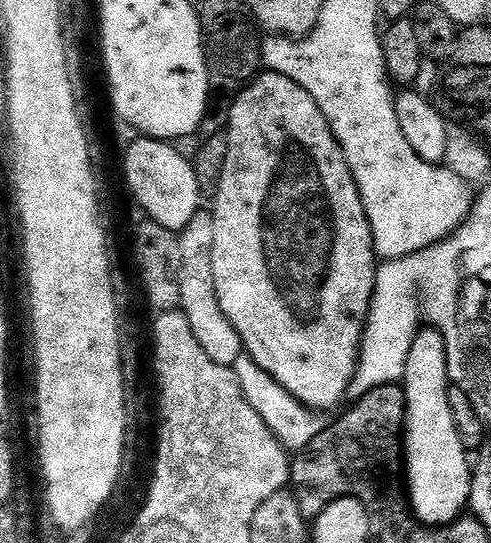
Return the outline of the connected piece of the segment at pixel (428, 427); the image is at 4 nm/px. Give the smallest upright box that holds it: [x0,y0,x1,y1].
[401,329,473,527]

